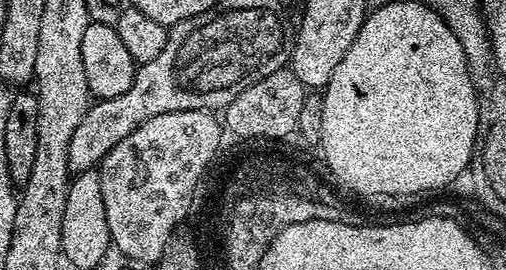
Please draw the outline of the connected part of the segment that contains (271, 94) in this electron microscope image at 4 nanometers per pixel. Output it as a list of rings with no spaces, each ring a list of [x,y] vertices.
[[[284,69],[277,73],[269,73],[269,77],[265,77],[261,81],[257,81],[253,85],[246,87],[246,89],[225,108],[225,115],[227,115],[227,123],[225,119],[226,130],[230,132],[230,134],[232,131],[237,137],[236,140],[239,141],[254,139],[286,140],[288,138],[287,134],[289,134],[290,131],[292,134],[299,126],[299,118],[301,117],[301,107],[304,98],[305,88],[290,69]]]

